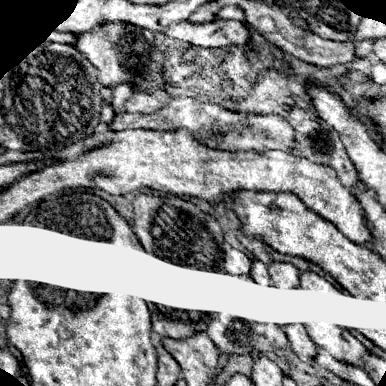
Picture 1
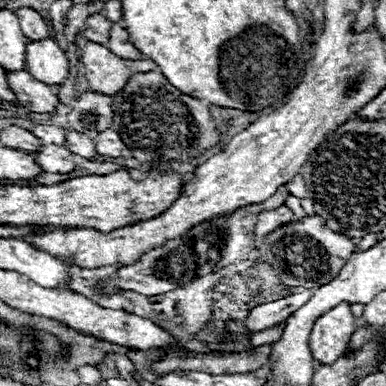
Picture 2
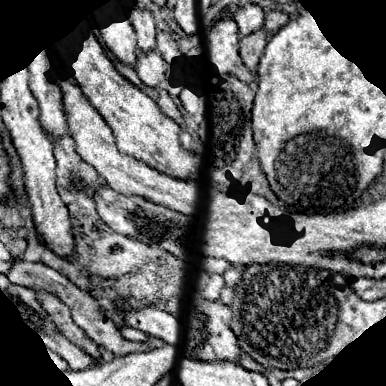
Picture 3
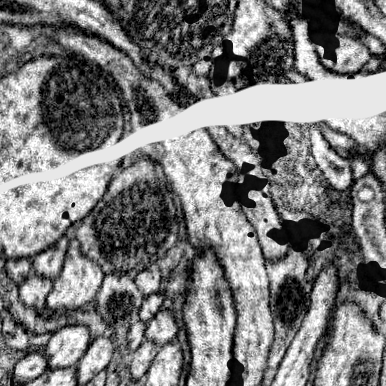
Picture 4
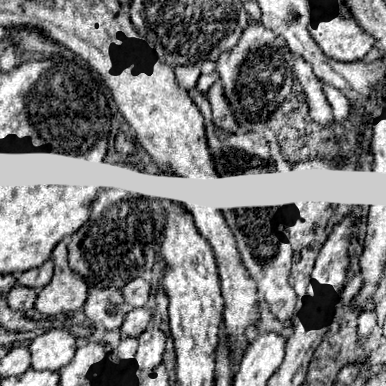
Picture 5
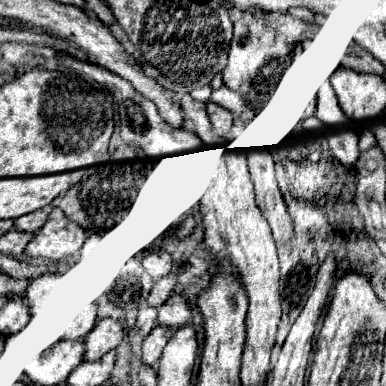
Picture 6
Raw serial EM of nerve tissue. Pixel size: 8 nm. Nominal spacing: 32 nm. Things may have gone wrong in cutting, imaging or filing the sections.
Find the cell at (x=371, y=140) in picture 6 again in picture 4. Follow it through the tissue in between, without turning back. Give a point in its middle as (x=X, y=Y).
(x=360, y=169)

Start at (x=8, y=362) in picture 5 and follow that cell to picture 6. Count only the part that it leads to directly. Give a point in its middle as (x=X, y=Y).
(x=15, y=315)

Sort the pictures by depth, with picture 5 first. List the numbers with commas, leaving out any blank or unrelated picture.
5, 2, 3, 1, 4, 6

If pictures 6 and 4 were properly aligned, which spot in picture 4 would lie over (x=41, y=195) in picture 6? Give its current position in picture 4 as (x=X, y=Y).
(x=56, y=222)

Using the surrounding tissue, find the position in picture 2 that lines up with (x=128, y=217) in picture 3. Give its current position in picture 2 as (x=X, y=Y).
(x=159, y=276)

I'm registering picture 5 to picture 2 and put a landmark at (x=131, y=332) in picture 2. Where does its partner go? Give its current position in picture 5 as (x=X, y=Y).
(x=329, y=275)

